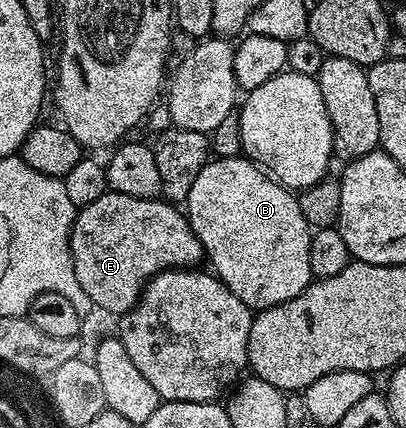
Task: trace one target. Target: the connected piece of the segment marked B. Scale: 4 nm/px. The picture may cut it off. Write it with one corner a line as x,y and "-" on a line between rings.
243,155
209,159
194,186
190,186
186,215
198,242
202,242
207,263
212,263
211,271
235,296
242,298
247,308
259,310
285,304
306,291
312,283
310,246
313,229
306,218
302,218
299,199

